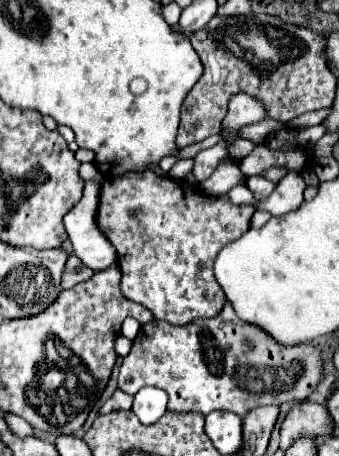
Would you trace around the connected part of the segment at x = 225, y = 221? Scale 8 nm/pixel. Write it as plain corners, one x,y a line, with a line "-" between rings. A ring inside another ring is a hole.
147,170
147,172
141,172
139,176
117,176
115,180
103,180
101,194
99,194
99,208
97,208
97,226
117,250
117,264
119,264
121,274
123,274
121,276
121,292
123,292
123,296
137,302
137,304
141,304
141,306
145,306
147,310
151,310
155,320
165,320
169,324
183,326
183,324
191,324
191,320
199,320
199,316
217,316
223,310
225,296
223,296
223,290
219,288
219,284
217,284
217,280
213,276
213,260
227,242
239,238
241,234
245,234
249,230
249,222
251,222
253,212
255,212
255,206
251,206
251,204
237,206
237,204
229,202
229,198
223,196
223,194
221,196
205,196
201,192
201,188
195,188
187,180
173,180
169,176
159,176
159,174
151,172
151,170

